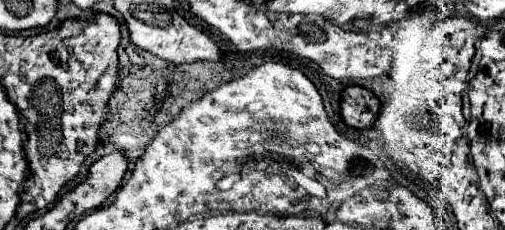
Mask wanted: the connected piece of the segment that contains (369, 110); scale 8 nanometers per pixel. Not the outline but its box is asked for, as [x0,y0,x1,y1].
[341,87,379,129]

